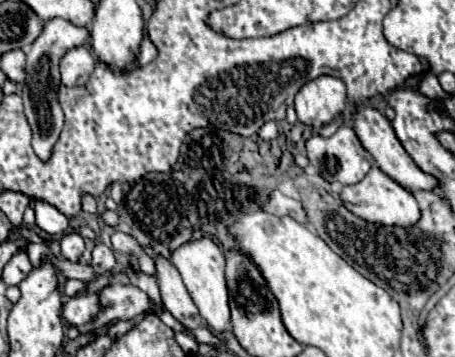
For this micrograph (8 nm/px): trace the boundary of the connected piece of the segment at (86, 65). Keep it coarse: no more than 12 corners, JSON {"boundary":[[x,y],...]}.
{"boundary":[[73,48],[61,60],[61,82],[83,86],[97,60],[87,48]]}

